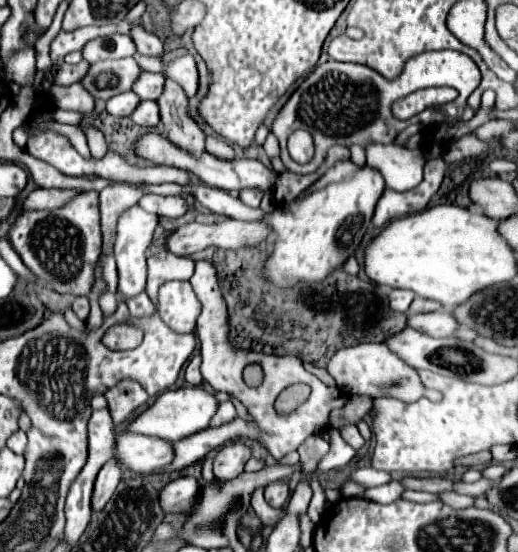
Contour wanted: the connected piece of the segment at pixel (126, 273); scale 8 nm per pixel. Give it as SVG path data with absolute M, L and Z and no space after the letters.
M138 205L130 207L118 221L118 237L114 245L114 257L118 263L118 293L124 297L134 297L144 291L146 285L146 249L152 243L154 229L158 227L158 215L146 213Z

